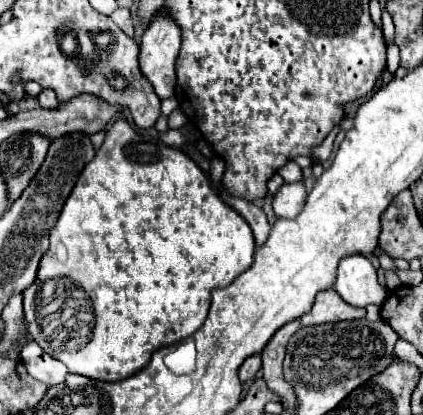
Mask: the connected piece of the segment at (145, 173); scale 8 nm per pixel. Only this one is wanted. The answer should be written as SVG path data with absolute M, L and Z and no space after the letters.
M116 121L106 131L104 145L96 153L96 157L86 165L82 177L78 177L78 185L74 185L66 205L60 213L58 223L50 231L50 247L42 255L36 281L24 291L24 317L28 323L28 331L34 341L52 357L62 361L70 373L84 375L96 381L122 381L142 367L150 363L150 357L156 349L180 343L182 339L190 337L206 319L210 309L210 291L216 287L230 285L242 271L246 271L256 253L256 243L250 225L232 209L228 207L210 187L208 175L180 149L164 145L158 135L144 137L140 135L128 121Z

